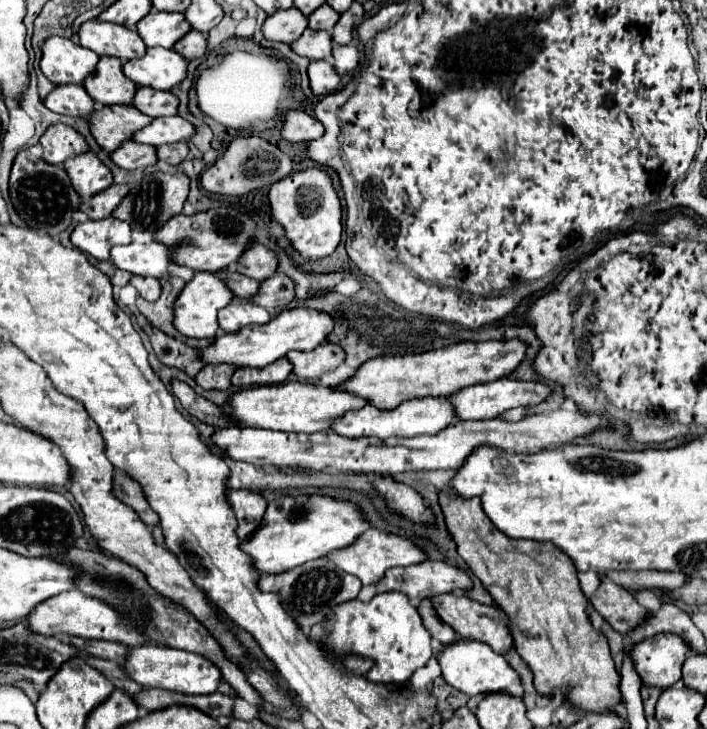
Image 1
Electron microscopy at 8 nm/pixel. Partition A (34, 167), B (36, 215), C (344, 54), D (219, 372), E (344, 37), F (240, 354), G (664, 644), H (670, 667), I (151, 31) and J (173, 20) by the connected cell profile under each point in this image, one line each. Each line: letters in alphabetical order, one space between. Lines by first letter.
A B
C
D
E
F
G H
I J

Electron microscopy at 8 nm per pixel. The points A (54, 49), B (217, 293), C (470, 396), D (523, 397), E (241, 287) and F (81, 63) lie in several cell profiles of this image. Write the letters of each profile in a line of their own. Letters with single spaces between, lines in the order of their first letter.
A F
B
C D
E

